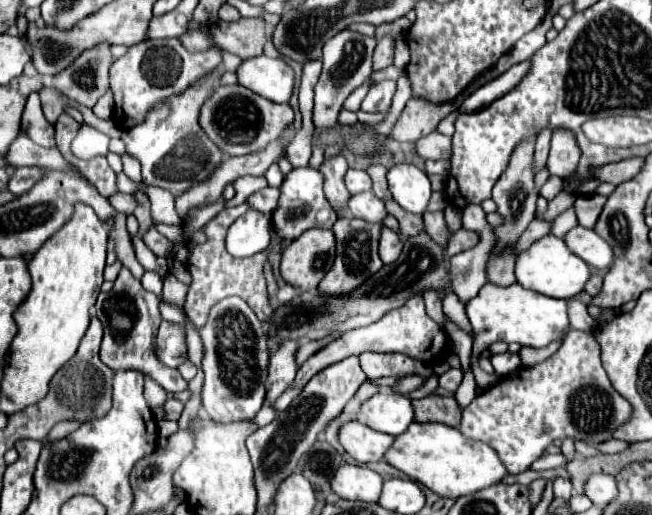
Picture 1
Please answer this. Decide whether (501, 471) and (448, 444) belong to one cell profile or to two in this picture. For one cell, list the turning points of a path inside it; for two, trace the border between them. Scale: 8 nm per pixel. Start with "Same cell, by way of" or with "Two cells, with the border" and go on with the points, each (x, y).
Same cell, by way of (453, 454)

